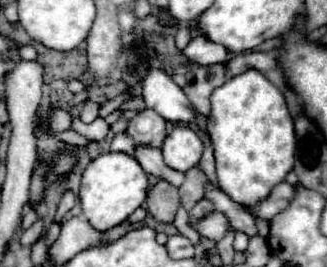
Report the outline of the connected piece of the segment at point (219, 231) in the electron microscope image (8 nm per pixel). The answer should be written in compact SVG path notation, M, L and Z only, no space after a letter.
M213 210L207 216L195 220L191 226L193 226L193 230L199 232L201 238L209 238L213 242L219 242L227 234L227 230L229 230L231 224L229 224L227 216L223 216L223 212Z

